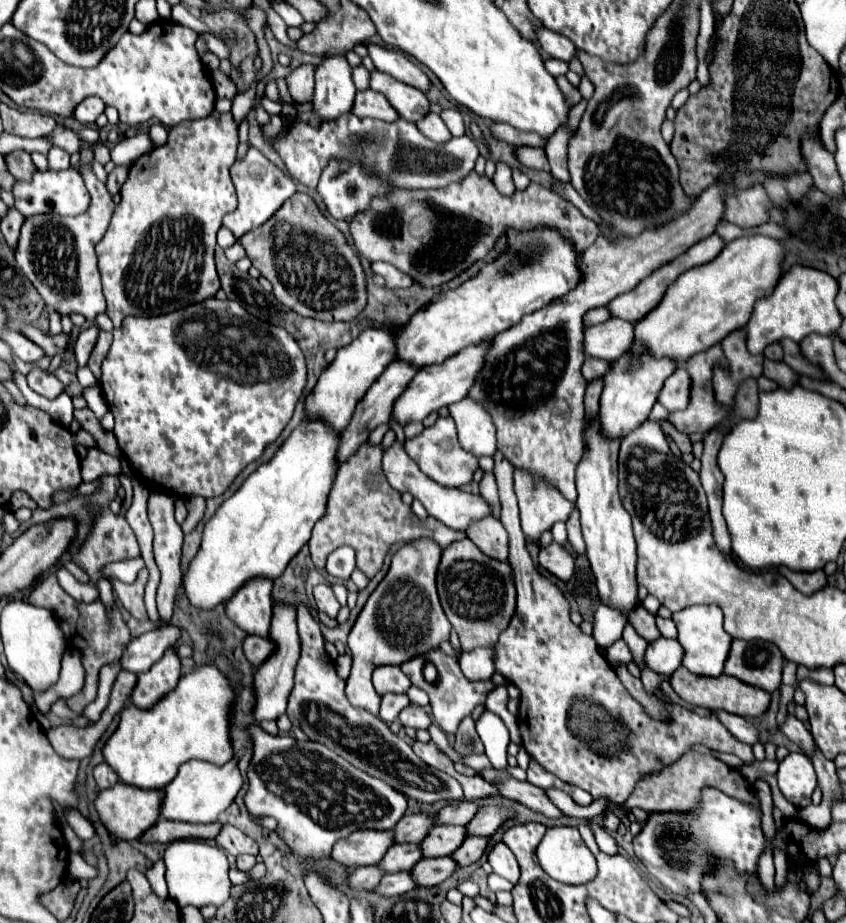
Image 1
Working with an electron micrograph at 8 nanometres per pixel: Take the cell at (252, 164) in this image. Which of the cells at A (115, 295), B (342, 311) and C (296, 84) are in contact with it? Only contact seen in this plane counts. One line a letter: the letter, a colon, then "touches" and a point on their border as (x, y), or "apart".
A: touches (235, 193)
B: touches (270, 216)
C: apart

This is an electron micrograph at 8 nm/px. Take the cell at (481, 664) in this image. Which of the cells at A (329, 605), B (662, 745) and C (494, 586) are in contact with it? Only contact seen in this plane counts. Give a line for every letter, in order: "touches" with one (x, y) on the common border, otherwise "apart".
A: apart
B: touches (493, 659)
C: touches (478, 647)

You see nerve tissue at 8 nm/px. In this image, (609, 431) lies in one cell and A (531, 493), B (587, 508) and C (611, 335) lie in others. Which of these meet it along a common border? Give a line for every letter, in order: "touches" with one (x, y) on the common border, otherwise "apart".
A: apart
B: touches (602, 434)
C: touches (624, 352)

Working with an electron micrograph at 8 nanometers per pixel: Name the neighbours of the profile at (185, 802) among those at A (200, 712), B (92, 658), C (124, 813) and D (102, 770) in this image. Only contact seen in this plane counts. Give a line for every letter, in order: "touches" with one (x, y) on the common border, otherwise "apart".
A: touches (194, 759)
B: apart
C: touches (160, 804)
D: apart

